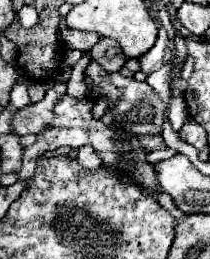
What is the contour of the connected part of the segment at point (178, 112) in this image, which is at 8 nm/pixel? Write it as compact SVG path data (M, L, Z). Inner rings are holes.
M172 91L170 94L171 98L168 118L170 126L172 126L172 130L174 130L174 132L178 132L178 130L180 130L180 126L184 124L186 116L188 116L188 112L186 112L186 102L185 100L182 100L180 96L173 95Z

